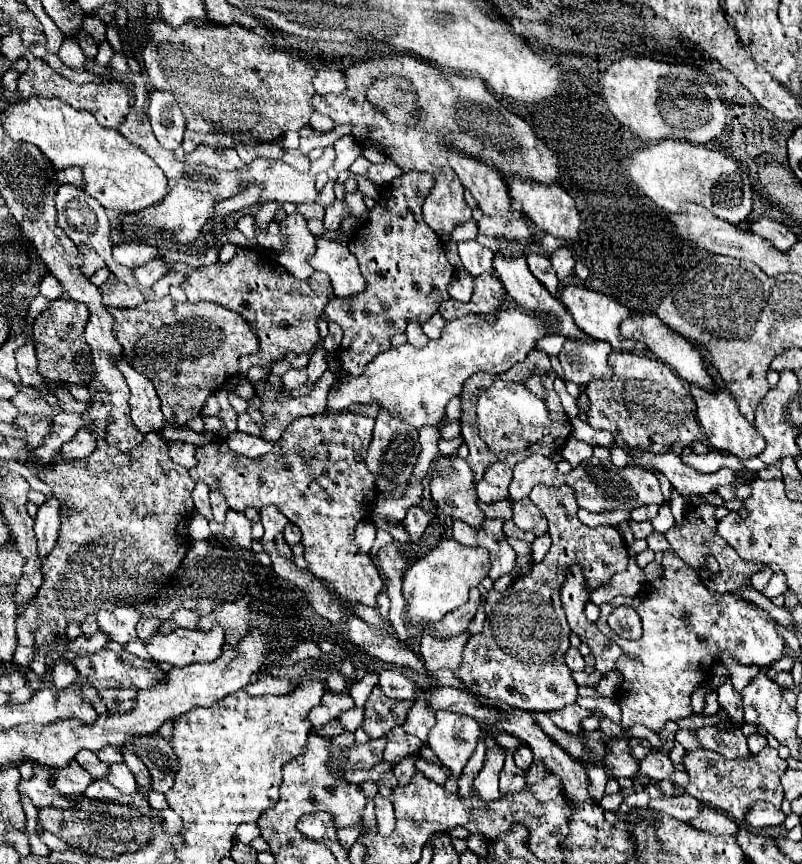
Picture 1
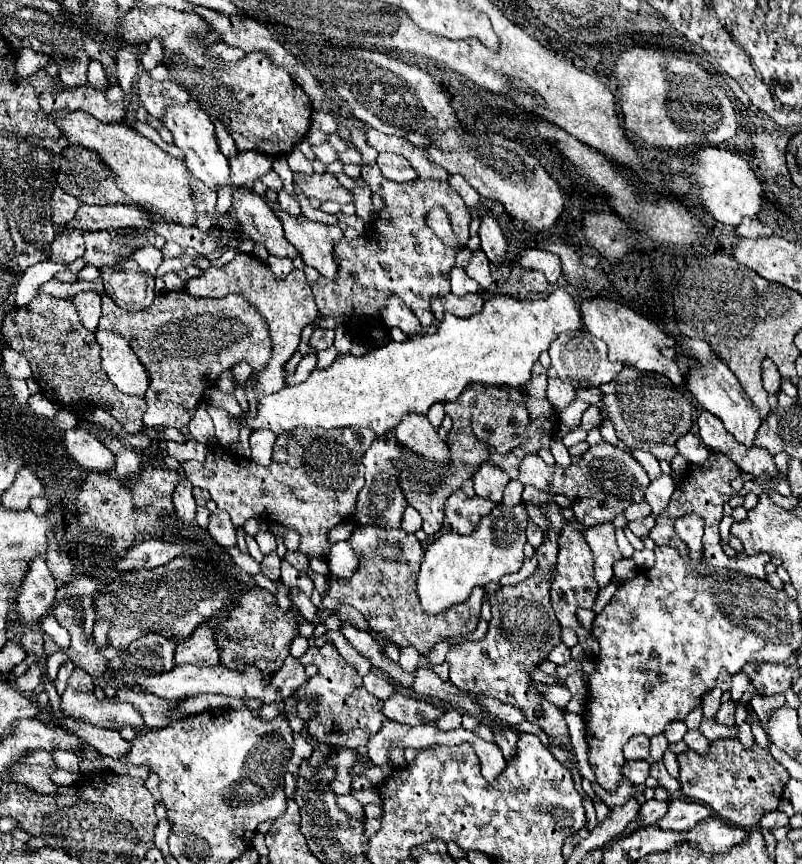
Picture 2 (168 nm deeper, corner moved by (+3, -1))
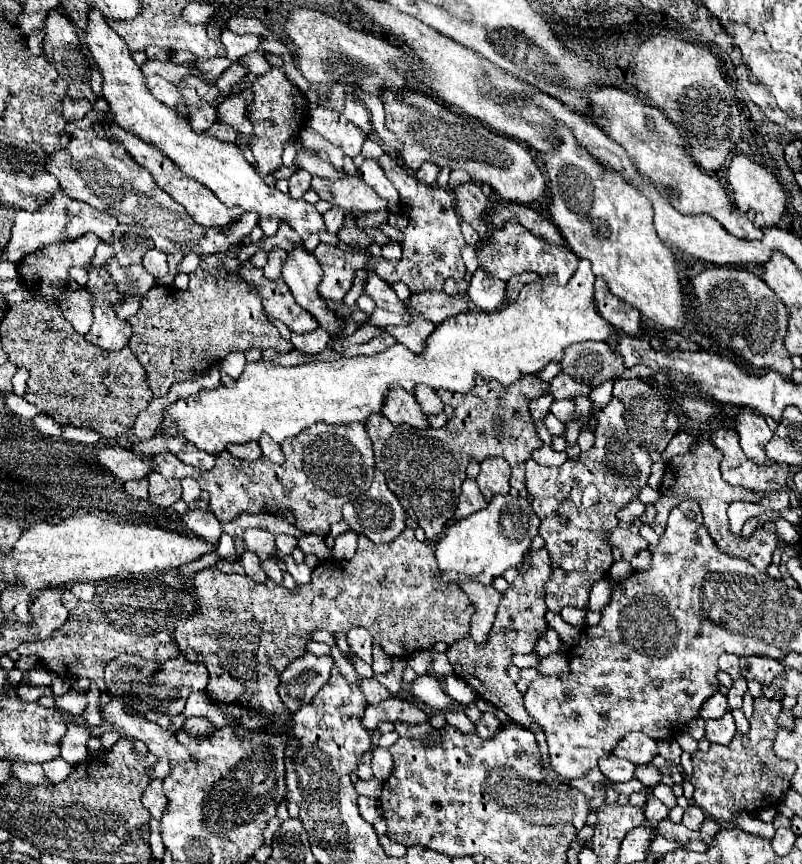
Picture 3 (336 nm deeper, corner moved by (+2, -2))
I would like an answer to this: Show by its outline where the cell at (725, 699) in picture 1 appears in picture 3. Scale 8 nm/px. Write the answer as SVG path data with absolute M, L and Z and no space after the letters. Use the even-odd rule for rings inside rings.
M730 710L718 720L706 720L706 740L710 744L730 744L734 734L736 734L736 726Z

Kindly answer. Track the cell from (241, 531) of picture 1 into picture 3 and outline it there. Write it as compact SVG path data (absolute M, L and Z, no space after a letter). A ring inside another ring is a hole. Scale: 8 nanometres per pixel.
M190 506L182 516L182 522L188 526L188 530L206 540L218 540L222 534L222 524L216 520L216 516L210 510L202 510L198 506Z

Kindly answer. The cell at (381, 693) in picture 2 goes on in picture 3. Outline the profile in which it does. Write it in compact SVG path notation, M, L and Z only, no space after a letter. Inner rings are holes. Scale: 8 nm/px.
M376 678L362 680L360 682L360 690L362 690L362 694L364 694L368 704L378 704L378 702L382 702L382 700L386 700L390 696L388 690Z

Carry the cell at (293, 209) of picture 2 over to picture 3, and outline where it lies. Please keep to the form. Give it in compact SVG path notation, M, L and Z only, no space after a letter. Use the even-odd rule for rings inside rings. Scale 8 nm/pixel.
M296 170L292 176L290 176L290 196L296 196L296 198L302 198L304 192L310 188L310 180L312 180L312 174L306 172L306 170Z

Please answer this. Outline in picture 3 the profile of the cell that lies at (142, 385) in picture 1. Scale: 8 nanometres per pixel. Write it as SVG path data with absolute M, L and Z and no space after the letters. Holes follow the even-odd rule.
M88 268L86 288L90 292L92 314L94 314L92 328L84 336L86 342L92 342L94 346L100 346L110 352L122 350L124 346L128 346L132 328L128 320L120 320L114 312L114 304L124 302L114 286L114 280L104 268Z

